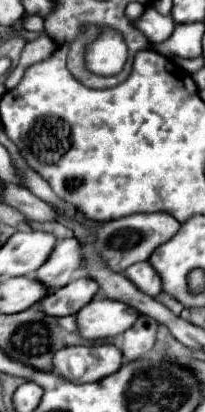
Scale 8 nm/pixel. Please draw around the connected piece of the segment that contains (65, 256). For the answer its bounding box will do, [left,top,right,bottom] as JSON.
[30,238,82,290]

